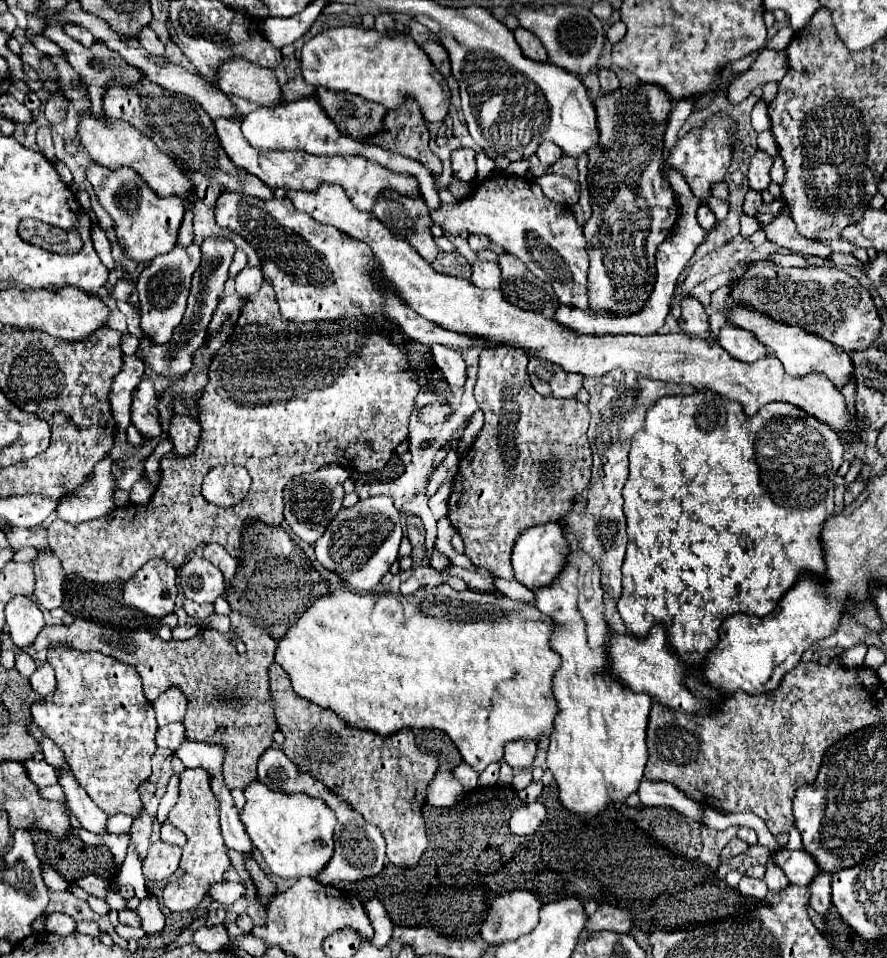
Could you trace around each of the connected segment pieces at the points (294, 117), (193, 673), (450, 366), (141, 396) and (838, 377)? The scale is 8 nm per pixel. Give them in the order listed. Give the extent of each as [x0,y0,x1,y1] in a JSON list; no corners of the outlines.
[[242,95,438,207],[32,611,278,789],[430,345,466,387],[132,377,164,439],[728,307,854,387]]

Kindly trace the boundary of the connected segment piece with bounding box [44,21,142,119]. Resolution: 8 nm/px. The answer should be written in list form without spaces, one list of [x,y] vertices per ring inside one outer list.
[[[50,21],[44,27],[44,35],[48,39],[52,39],[54,43],[58,43],[64,51],[66,51],[66,61],[74,67],[74,71],[80,75],[82,83],[86,85],[88,97],[90,97],[90,115],[104,119],[104,109],[102,109],[102,93],[106,91],[106,85],[110,81],[118,81],[124,85],[138,85],[138,81],[142,81],[142,73],[138,73],[138,69],[130,69],[130,65],[126,65],[126,61],[122,61],[122,57],[118,57],[118,53],[106,49],[106,45],[98,45],[98,41],[94,41],[92,47],[84,47],[80,41],[74,41],[72,37],[68,37],[66,33],[62,33],[62,27],[58,21]]]

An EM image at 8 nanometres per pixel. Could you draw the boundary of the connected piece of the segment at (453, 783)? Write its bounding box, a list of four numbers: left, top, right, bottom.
[426,773,465,807]

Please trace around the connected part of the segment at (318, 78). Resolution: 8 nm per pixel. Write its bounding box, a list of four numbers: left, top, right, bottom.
[300,25,450,121]

